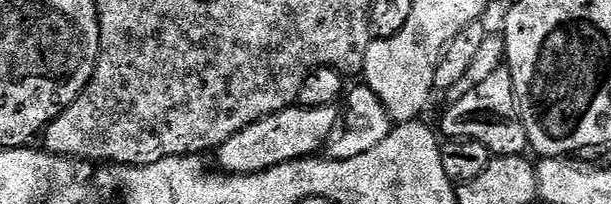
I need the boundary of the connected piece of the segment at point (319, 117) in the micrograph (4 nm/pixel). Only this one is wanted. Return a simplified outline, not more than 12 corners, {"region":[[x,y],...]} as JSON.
{"region":[[334,105],[291,107],[216,150],[223,173],[248,175],[321,154]]}

